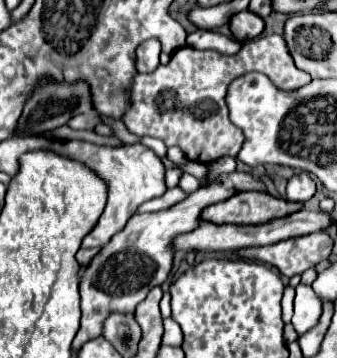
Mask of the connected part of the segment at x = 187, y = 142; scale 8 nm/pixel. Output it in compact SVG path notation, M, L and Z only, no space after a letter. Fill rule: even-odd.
M283 35L257 37L241 45L239 53L223 55L219 51L197 51L181 47L171 55L167 65L159 65L151 73L137 73L133 79L133 105L123 115L125 127L139 137L157 137L167 147L177 145L187 159L197 163L213 163L225 155L235 157L241 149L243 135L229 121L225 93L227 85L249 71L261 71L279 89L299 89L311 81L305 71L293 65Z

